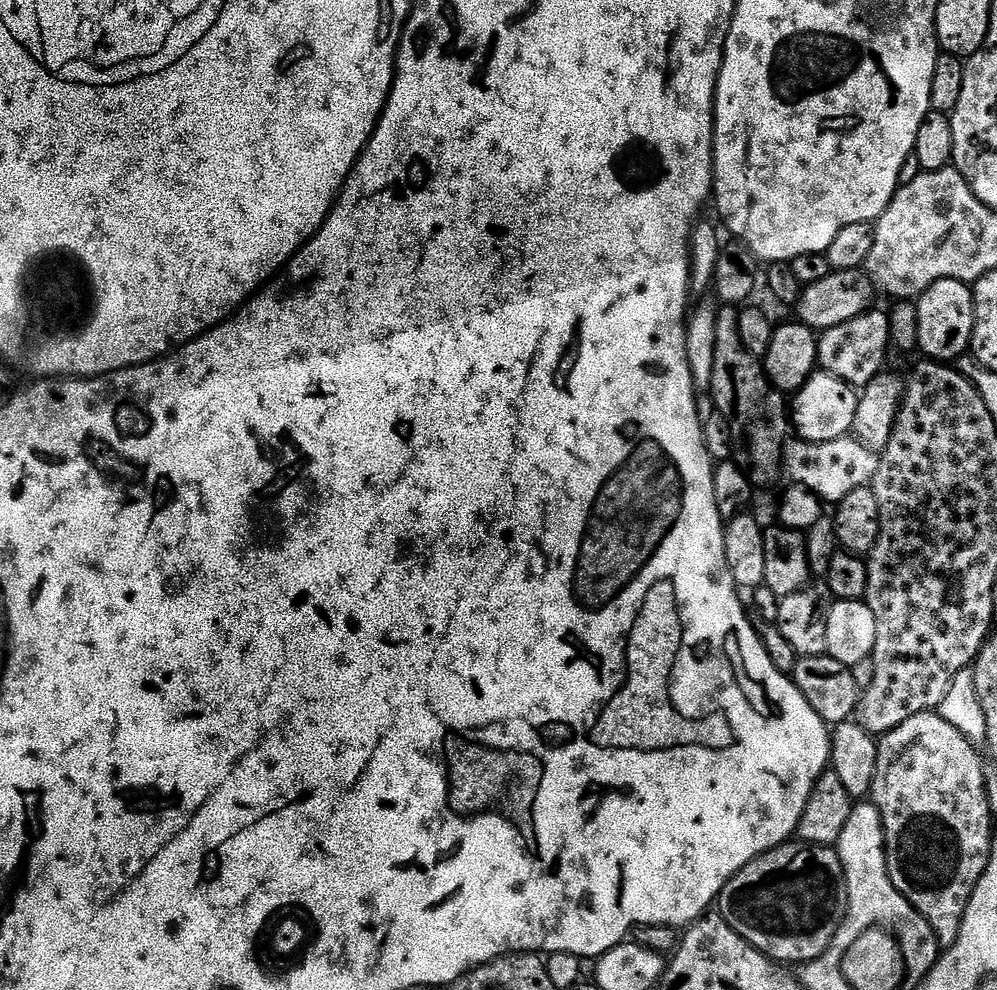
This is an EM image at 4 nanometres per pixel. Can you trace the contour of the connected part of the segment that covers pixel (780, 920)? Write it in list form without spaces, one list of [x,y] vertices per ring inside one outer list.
[[[785,842],[754,857],[726,881],[718,897],[718,915],[763,956],[785,966],[803,966],[828,948],[841,880],[840,858],[831,847]]]

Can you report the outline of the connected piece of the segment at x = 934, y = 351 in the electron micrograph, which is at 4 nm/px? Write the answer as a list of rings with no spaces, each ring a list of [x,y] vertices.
[[[939,280],[921,292],[915,301],[917,314],[917,345],[919,351],[924,351],[925,357],[936,362],[952,362],[969,351],[972,342],[972,327],[976,325],[976,310],[974,307],[974,292],[965,281]]]

